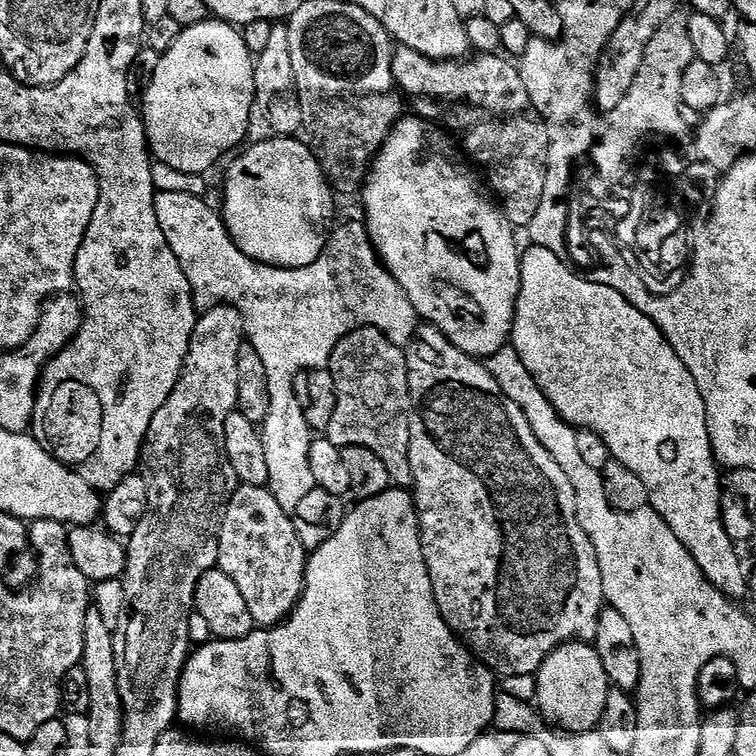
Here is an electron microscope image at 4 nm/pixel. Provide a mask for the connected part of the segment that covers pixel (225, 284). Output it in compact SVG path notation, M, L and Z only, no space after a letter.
M157 191L154 210L158 214L158 226L162 226L162 234L166 234L166 242L174 258L178 258L182 274L186 274L186 282L190 282L192 300L197 309L205 310L220 305L236 308L241 315L247 343L254 346L258 358L262 358L262 366L266 366L268 413L260 428L268 471L266 487L278 506L292 514L298 502L302 502L302 498L306 498L306 494L310 494L310 490L316 487L309 466L314 433L302 414L302 406L298 406L296 401L294 382L297 374L311 368L327 368L334 346L338 346L346 334L359 328L376 328L386 334L390 342L407 349L416 335L418 317L402 286L398 286L396 279L384 267L383 260L376 255L363 223L348 224L337 232L335 229L325 239L324 249L314 262L310 262L310 266L276 268L273 264L259 264L242 254L242 250L238 250L238 246L229 238L228 227L224 225L221 213L217 209L215 212L207 202L203 196Z

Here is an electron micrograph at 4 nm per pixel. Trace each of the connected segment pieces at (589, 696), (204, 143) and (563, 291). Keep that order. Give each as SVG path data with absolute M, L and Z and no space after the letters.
M573 642L555 648L542 662L535 678L535 703L543 719L545 716L550 723L560 727L557 729L568 734L591 732L599 725L610 685L606 678L606 670L602 670L602 658L598 658L598 650L591 643Z
M207 18L198 24L185 27L177 38L159 57L156 69L152 72L152 81L148 84L148 89L144 92L144 108L142 104L142 119L144 121L144 133L148 135L149 149L157 161L165 163L166 166L173 167L174 170L180 170L183 174L208 174L208 171L239 142L244 136L244 131L248 128L248 119L254 116L254 105L256 102L256 91L254 90L254 70L256 62L254 55L247 49L244 41L243 31L235 24L228 24L224 20Z
M528 246L528 249L526 247L523 249L520 257L520 293L516 299L516 316L512 320L510 344L516 349L518 358L522 358L526 370L536 379L538 386L546 394L546 398L554 406L556 413L573 428L598 434L598 438L602 438L602 442L608 447L609 457L622 466L626 466L626 470L630 470L640 479L648 495L647 503L664 519L666 526L670 526L670 530L674 530L674 538L678 538L678 542L682 542L682 546L686 548L690 558L694 558L694 562L698 562L704 577L729 598L747 597L746 564L740 561L740 556L736 553L737 541L732 540L730 534L726 534L726 528L722 526L722 512L720 510L720 477L722 472L718 467L716 453L712 451L712 443L708 433L708 419L704 413L704 399L690 374L690 370L686 370L682 358L678 358L678 354L674 354L674 346L670 346L670 342L660 333L654 321L646 318L646 314L642 314L642 310L635 308L629 300L622 298L622 294L618 294L618 290L610 290L610 286L602 286L593 280L583 280L572 269L567 268L554 252Z

